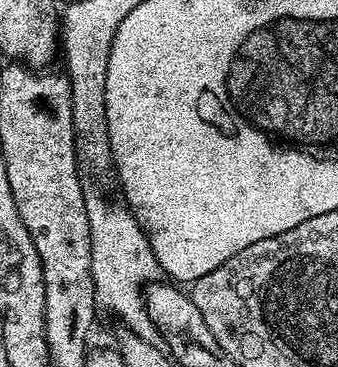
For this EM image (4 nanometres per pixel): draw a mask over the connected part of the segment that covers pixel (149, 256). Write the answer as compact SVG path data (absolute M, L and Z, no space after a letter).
M84 185L83 199L85 200L85 212L89 216L89 236L91 237L91 271L93 272L93 284L95 285L95 301L100 307L108 306L121 321L126 329L132 334L141 336L146 342L158 343L159 333L154 324L149 320L147 307L145 305L145 287L160 281L161 271L157 264L157 256L147 239L147 233L139 227L139 221L131 213L126 205L118 206L110 202L103 195L99 186Z

